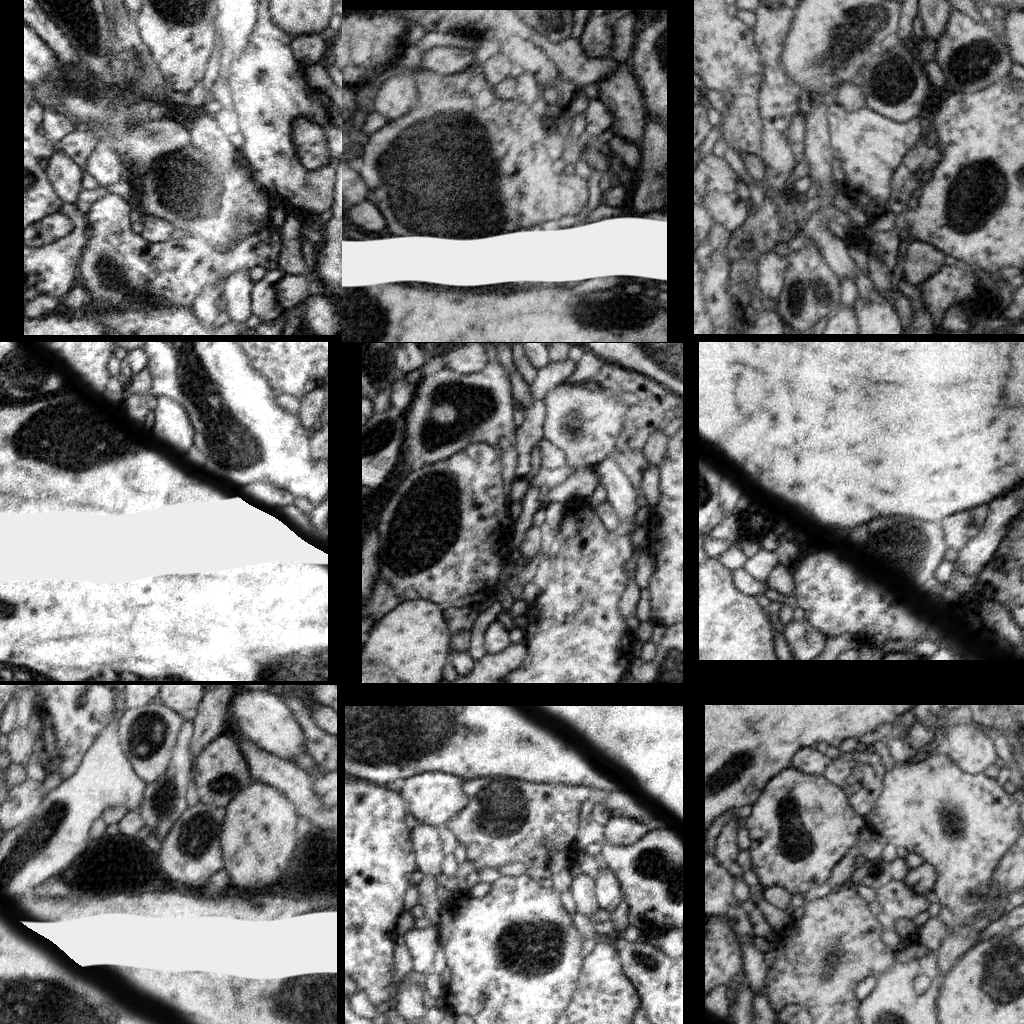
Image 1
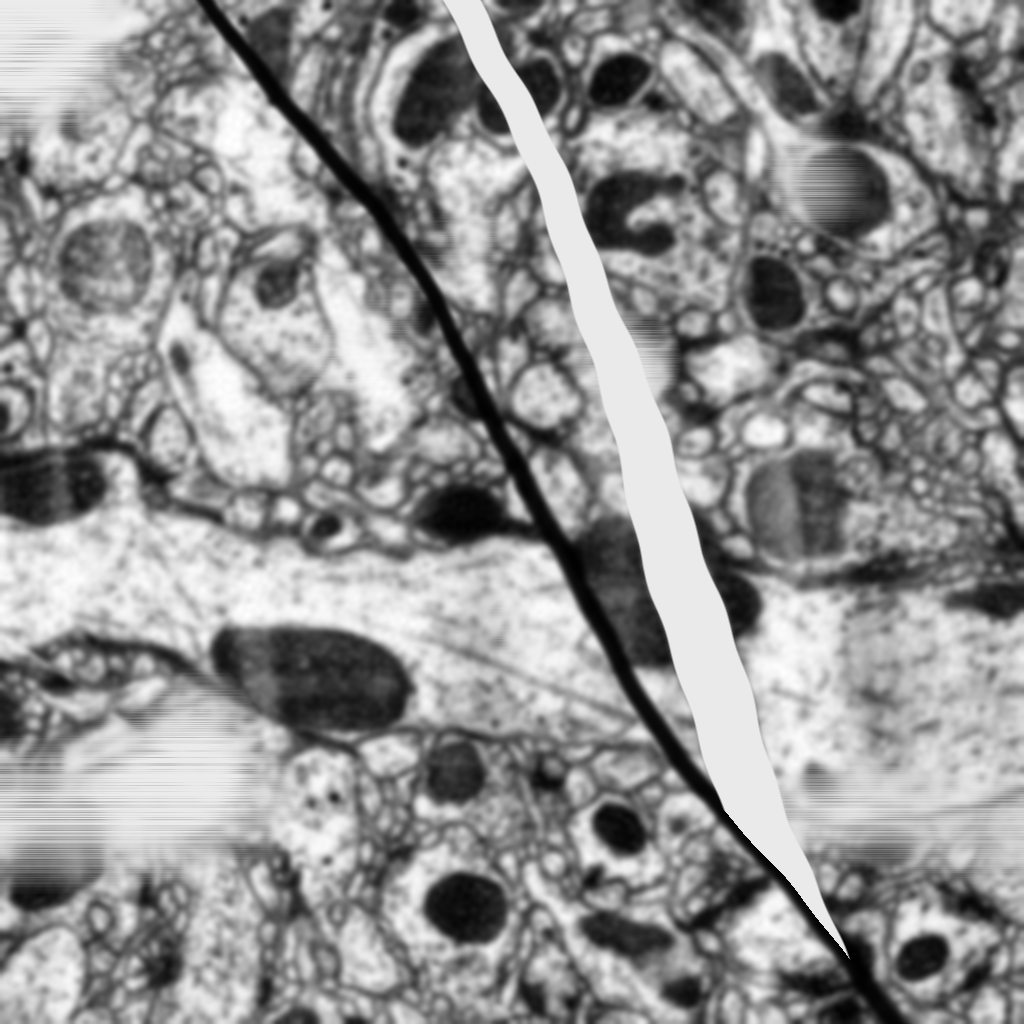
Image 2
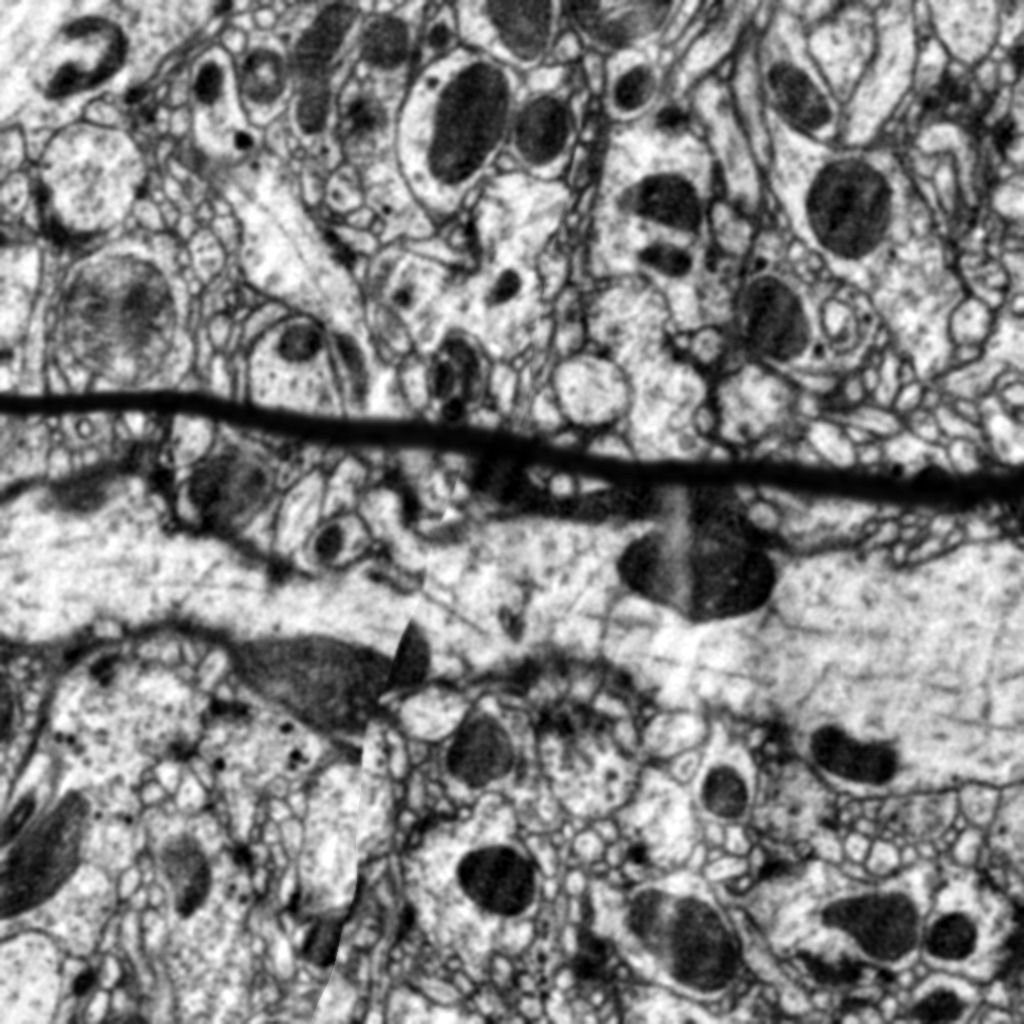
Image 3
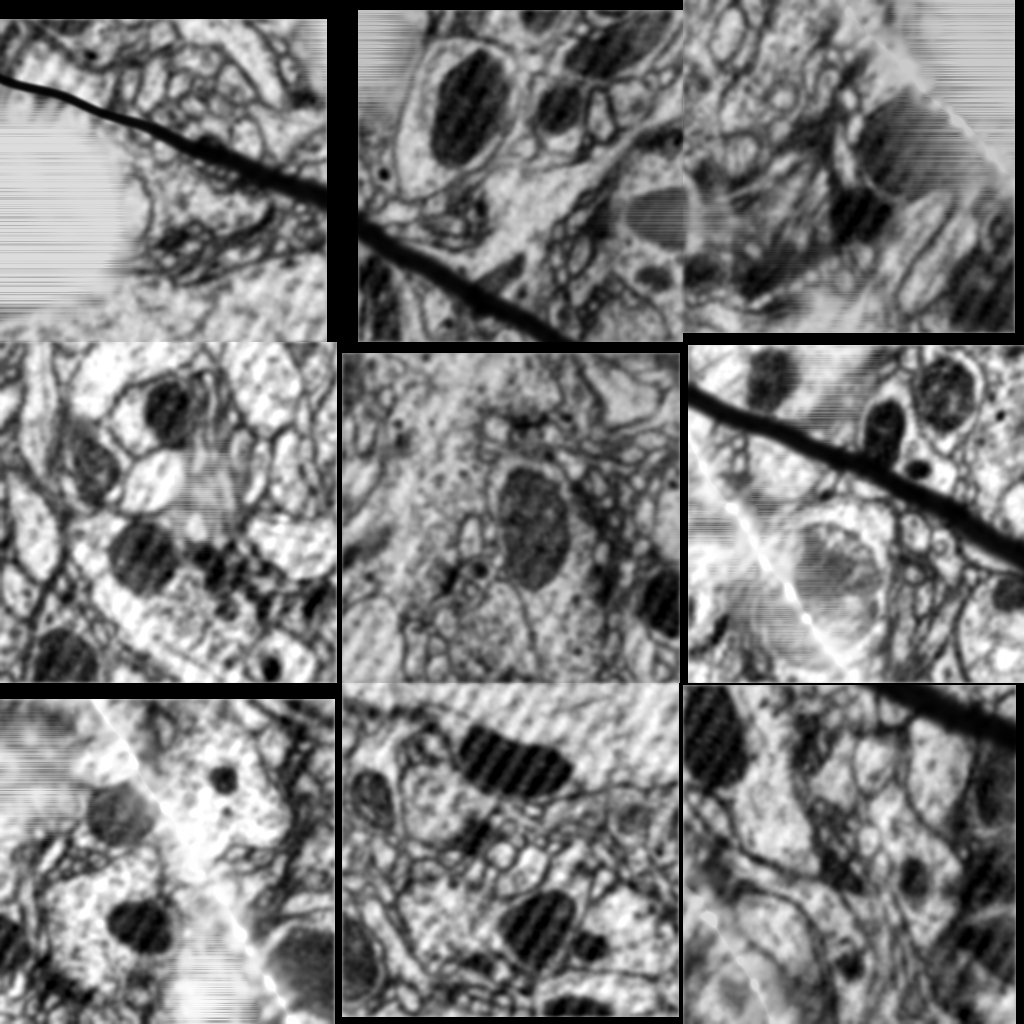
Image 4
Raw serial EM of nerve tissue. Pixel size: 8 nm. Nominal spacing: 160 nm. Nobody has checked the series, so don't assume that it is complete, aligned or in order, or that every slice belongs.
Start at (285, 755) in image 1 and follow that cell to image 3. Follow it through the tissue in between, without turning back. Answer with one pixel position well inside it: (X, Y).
(591, 391)

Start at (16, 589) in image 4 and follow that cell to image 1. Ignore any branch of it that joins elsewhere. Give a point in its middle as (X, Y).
(65, 174)

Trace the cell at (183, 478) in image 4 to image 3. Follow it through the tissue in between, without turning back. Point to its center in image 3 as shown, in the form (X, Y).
(890, 74)

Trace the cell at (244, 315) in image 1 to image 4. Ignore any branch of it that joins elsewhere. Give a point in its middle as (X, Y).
(156, 74)

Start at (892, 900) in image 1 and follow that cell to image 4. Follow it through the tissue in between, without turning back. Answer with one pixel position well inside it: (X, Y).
(915, 534)

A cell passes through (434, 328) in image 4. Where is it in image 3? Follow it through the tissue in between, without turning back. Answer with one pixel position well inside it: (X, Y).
(413, 375)

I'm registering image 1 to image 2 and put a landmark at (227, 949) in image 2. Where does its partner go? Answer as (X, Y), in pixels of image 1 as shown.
(587, 612)

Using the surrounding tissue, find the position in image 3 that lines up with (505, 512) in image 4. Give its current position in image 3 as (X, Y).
(154, 851)

